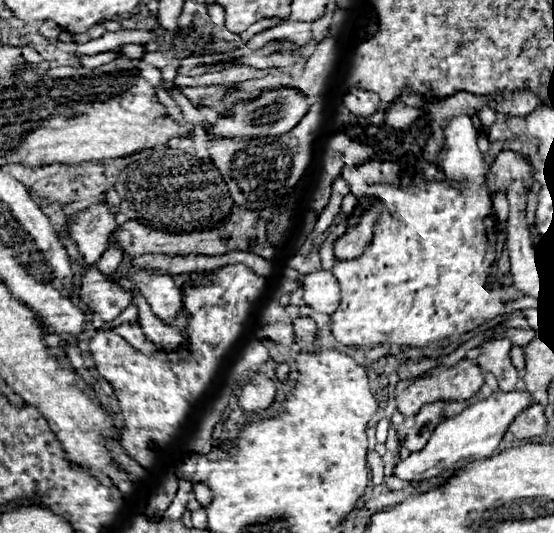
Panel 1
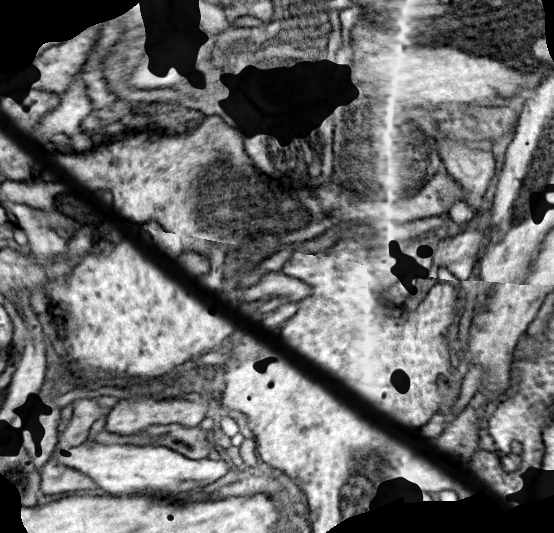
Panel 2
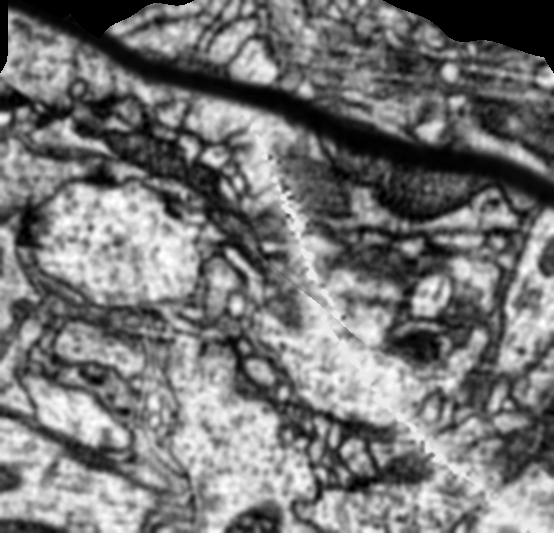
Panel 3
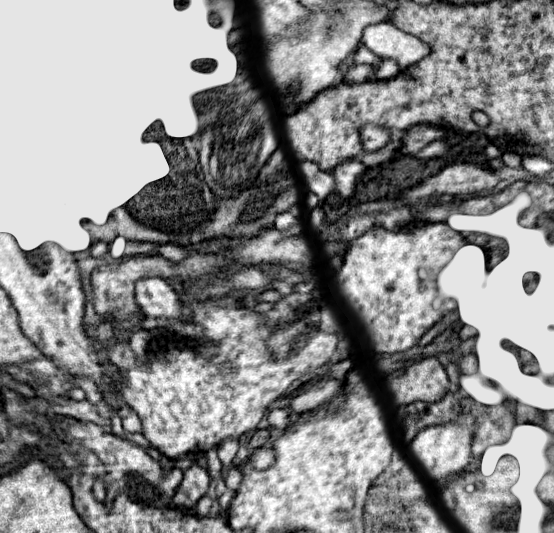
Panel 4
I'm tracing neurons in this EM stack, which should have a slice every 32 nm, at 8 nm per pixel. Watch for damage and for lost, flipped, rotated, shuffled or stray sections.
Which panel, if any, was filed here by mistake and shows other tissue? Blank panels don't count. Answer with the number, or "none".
none

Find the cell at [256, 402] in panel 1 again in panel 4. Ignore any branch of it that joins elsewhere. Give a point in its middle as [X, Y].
[316, 398]

